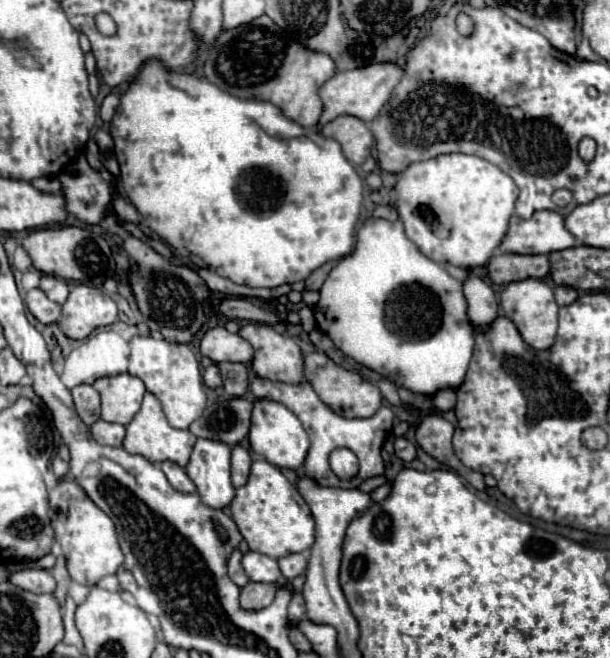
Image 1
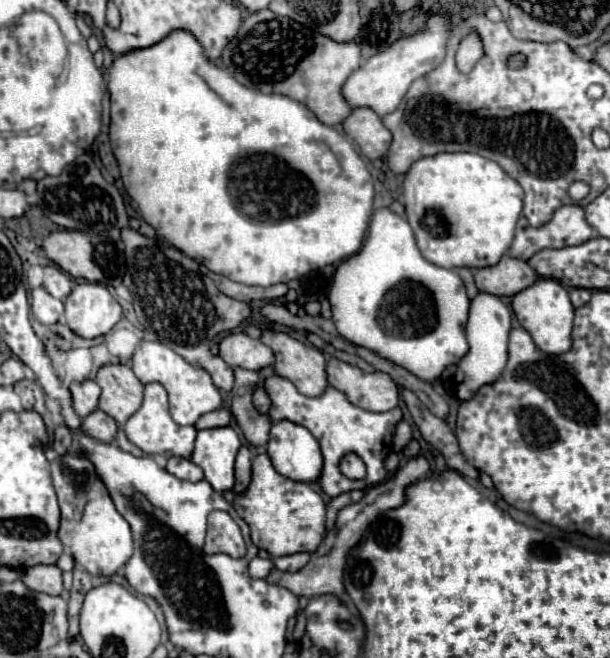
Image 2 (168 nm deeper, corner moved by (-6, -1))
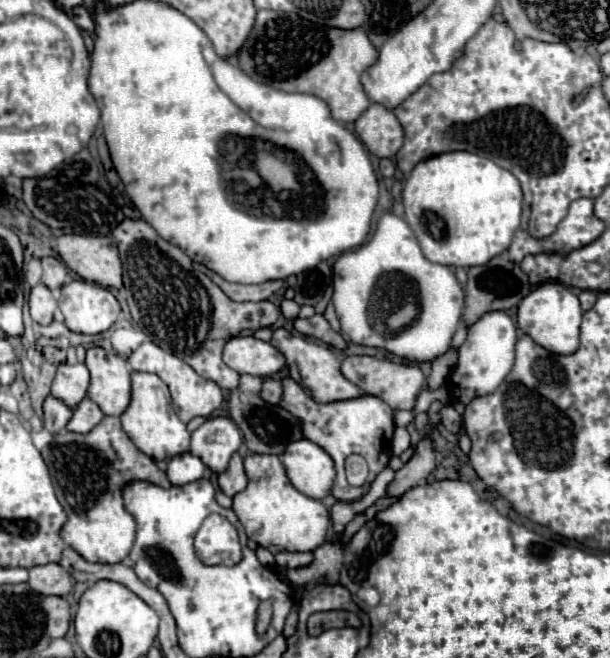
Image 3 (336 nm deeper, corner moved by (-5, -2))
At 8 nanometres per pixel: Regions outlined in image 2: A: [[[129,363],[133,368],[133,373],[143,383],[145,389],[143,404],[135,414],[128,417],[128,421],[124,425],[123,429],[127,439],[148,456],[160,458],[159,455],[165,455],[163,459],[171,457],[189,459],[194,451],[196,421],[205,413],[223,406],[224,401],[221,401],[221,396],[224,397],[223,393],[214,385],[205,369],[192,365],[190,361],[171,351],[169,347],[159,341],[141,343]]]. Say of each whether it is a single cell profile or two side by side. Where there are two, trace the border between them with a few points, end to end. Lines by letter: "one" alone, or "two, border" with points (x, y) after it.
A: two, border (144, 385), (149, 382), (158, 382), (167, 394), (170, 416), (178, 424), (193, 426)

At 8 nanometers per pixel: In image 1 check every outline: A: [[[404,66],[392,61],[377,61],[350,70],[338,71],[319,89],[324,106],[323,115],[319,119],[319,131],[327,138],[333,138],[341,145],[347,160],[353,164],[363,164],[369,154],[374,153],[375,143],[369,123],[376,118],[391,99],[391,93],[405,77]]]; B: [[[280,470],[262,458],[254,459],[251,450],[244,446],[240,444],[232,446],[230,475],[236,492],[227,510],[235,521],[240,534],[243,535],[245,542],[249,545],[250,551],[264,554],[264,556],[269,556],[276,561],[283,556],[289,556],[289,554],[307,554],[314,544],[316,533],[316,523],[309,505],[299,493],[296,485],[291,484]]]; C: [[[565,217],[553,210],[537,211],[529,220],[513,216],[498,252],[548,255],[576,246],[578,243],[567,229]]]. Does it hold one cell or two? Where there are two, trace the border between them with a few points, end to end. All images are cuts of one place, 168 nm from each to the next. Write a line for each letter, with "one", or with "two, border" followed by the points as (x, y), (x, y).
A: two, border (368, 124), (355, 115), (342, 113), (319, 128)
B: two, border (254, 459), (250, 463), (246, 481), (235, 488)
C: one

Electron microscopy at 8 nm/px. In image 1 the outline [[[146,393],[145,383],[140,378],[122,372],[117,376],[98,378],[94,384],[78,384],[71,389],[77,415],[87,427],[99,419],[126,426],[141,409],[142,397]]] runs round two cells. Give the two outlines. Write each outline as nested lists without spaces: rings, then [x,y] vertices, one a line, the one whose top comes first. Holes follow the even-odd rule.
[[[128,372],[98,378],[92,385],[100,394],[100,419],[122,426],[129,424],[141,409],[142,397],[146,393],[145,383]]]
[[[78,384],[71,389],[77,415],[87,427],[97,422],[101,415],[100,394],[90,384]]]

